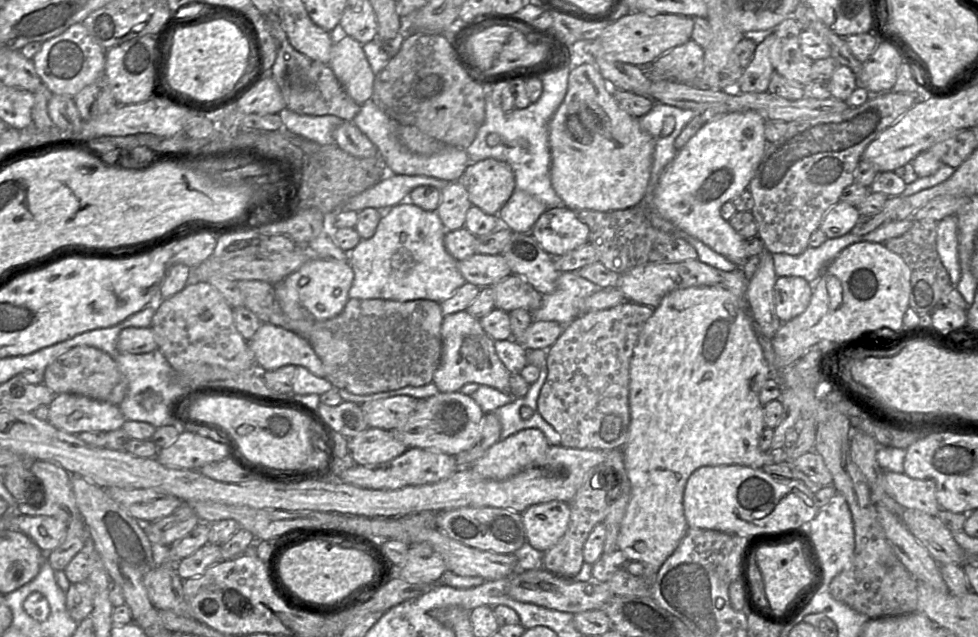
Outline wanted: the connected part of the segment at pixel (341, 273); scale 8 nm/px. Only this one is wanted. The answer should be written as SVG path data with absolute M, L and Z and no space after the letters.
M313 257L283 281L289 296L307 309L316 321L324 321L340 314L349 300L354 272L349 262Z

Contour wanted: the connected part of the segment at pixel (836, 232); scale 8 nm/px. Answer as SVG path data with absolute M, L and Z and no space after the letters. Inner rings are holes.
M839 201L826 211L819 229L827 238L841 237L851 232L860 217L857 207Z

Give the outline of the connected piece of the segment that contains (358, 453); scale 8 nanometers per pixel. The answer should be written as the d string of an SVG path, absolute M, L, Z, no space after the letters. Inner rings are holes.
M368 428L347 440L348 451L356 465L388 462L408 449L393 432L380 428Z

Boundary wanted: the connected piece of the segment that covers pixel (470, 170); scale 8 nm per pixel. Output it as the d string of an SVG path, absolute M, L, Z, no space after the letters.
M494 158L471 163L459 181L467 190L472 205L490 215L498 215L516 189L510 165Z

